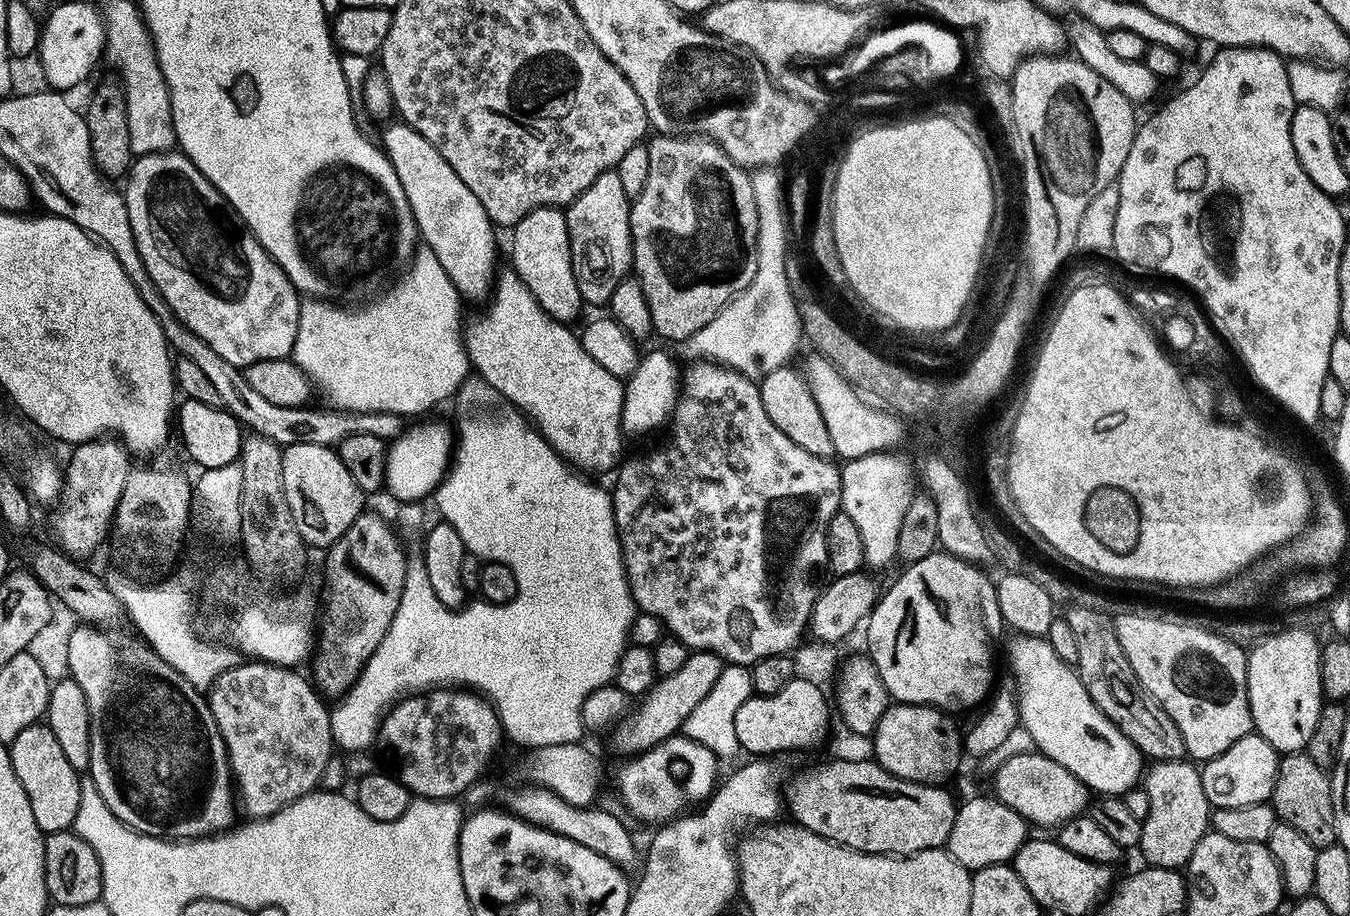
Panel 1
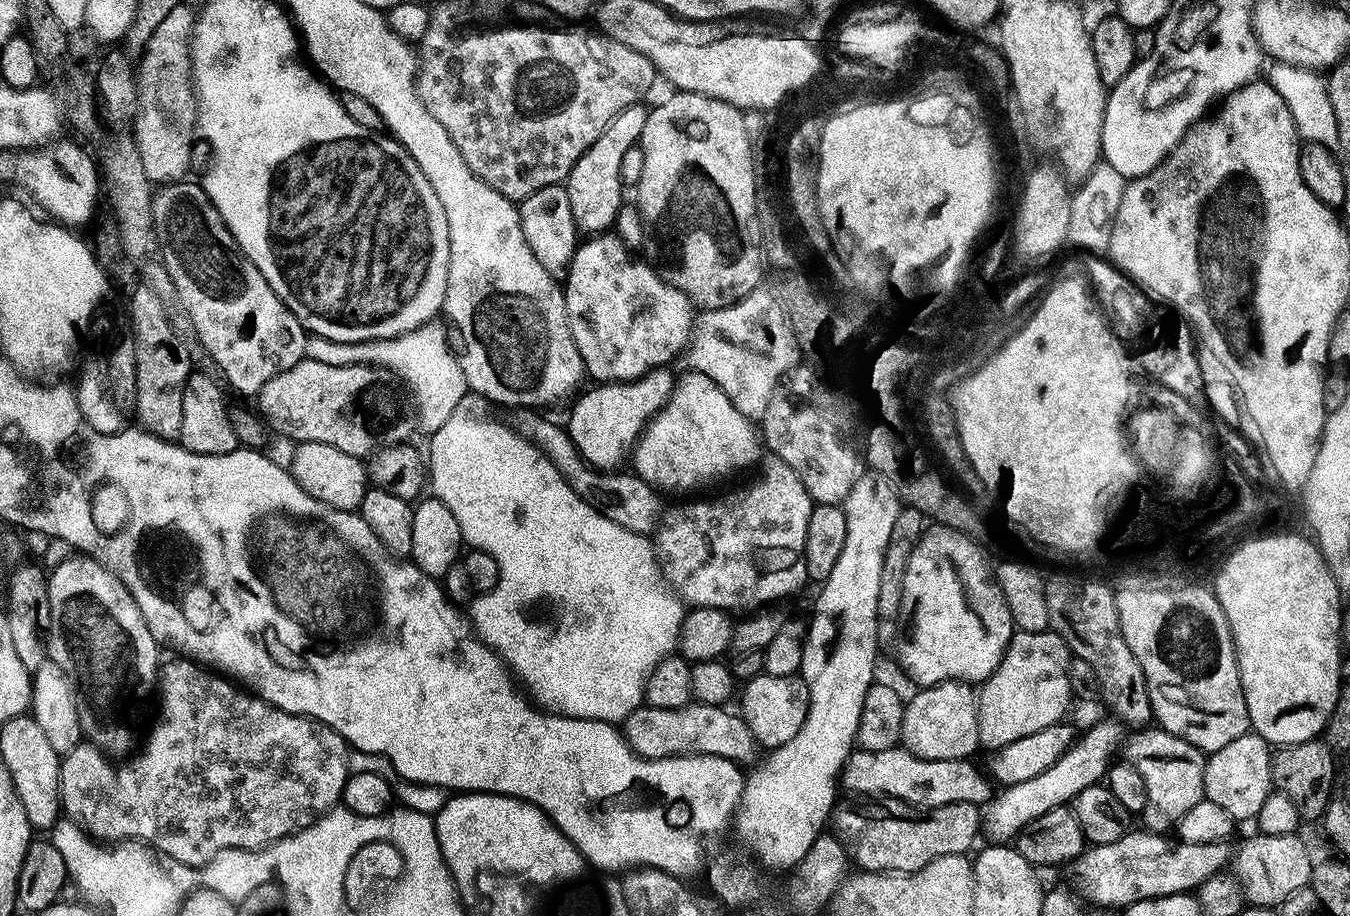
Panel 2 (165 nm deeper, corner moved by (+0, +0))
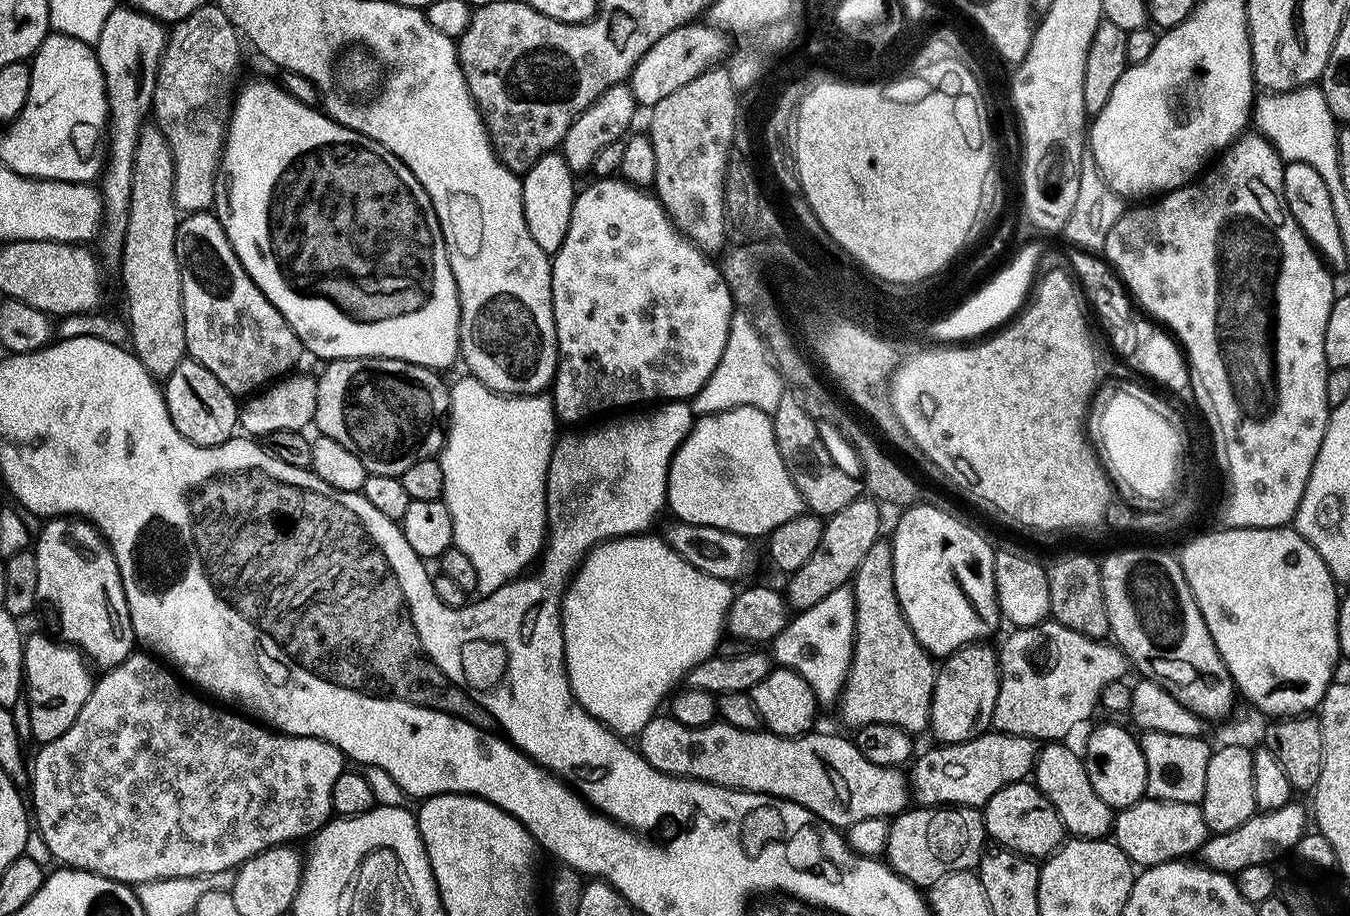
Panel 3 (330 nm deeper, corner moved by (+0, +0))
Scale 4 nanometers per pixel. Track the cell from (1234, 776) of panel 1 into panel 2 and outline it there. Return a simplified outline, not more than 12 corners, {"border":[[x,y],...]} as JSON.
{"border":[[1249,730],[1211,753],[1204,795],[1251,821],[1273,791],[1268,741]]}

